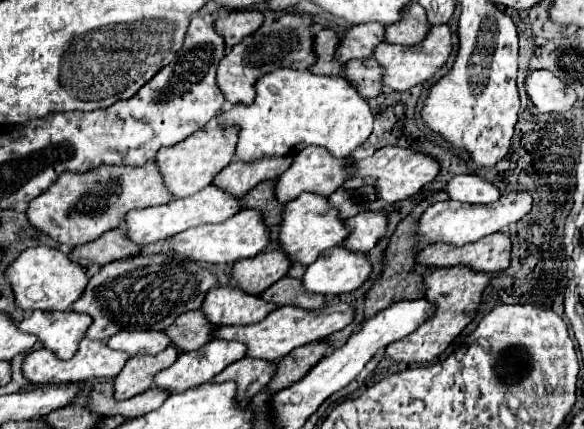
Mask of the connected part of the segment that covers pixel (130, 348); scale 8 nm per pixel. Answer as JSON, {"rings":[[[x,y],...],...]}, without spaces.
{"rings":[[[120,331],[108,339],[108,347],[132,355],[154,355],[168,347],[168,337],[160,331]]]}

